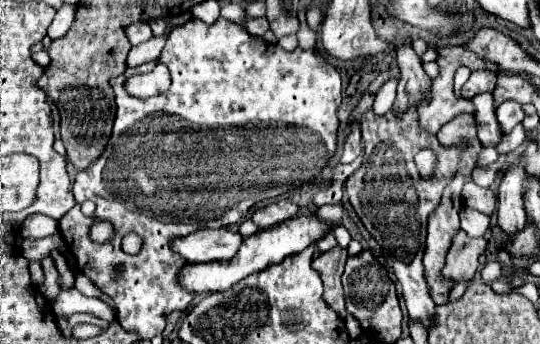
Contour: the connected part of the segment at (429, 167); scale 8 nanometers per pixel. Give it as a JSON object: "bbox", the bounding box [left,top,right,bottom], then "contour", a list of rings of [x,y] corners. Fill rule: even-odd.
{"bbox":[415,149,435,179],"contour":[[[421,149],[415,157],[415,163],[417,163],[419,173],[427,179],[433,175],[433,169],[435,169],[435,153],[429,149]]]}

